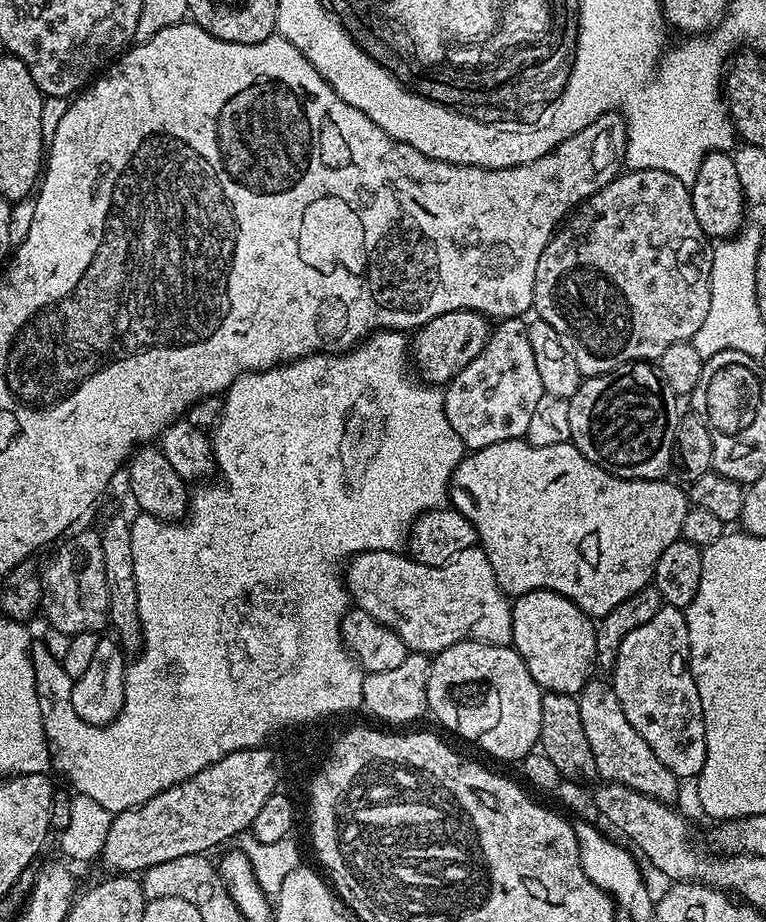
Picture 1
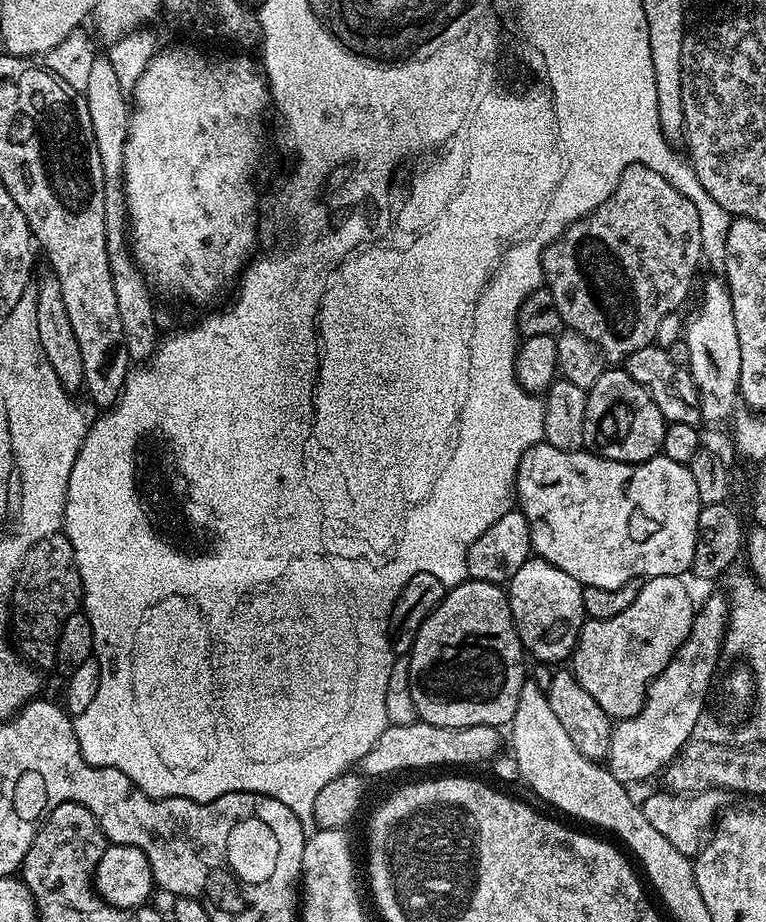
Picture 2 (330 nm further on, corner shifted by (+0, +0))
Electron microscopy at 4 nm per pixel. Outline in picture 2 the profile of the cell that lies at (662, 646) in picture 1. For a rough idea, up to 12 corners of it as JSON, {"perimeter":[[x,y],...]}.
{"perimeter":[[654,576],[585,619],[570,671],[613,721],[642,710],[697,609]]}

